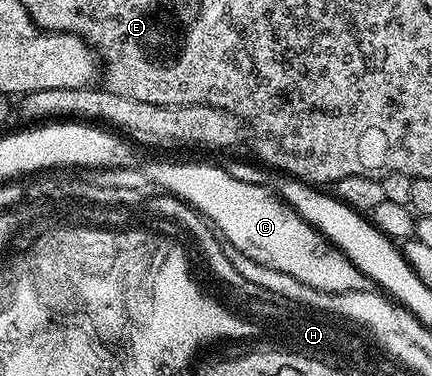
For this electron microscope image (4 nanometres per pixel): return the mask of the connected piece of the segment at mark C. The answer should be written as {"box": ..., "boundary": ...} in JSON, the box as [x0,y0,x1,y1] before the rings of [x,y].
{"box":[79,164,321,286],"boundary":[[[149,164],[146,168],[141,167],[96,168],[92,172],[83,170],[79,173],[79,180],[85,186],[95,183],[97,186],[115,186],[116,189],[132,189],[137,192],[177,197],[192,205],[220,233],[224,243],[235,246],[235,250],[247,254],[247,258],[259,262],[259,266],[271,266],[271,270],[291,274],[291,278],[299,278],[299,282],[307,282],[311,286],[321,284],[321,276],[313,276],[313,268],[309,268],[309,260],[313,260],[313,256],[309,256],[309,240],[313,240],[313,236],[309,236],[309,230],[312,225],[292,206],[285,203],[276,191],[268,192],[268,187],[240,181],[233,178],[224,167],[216,168],[213,164]]]}

